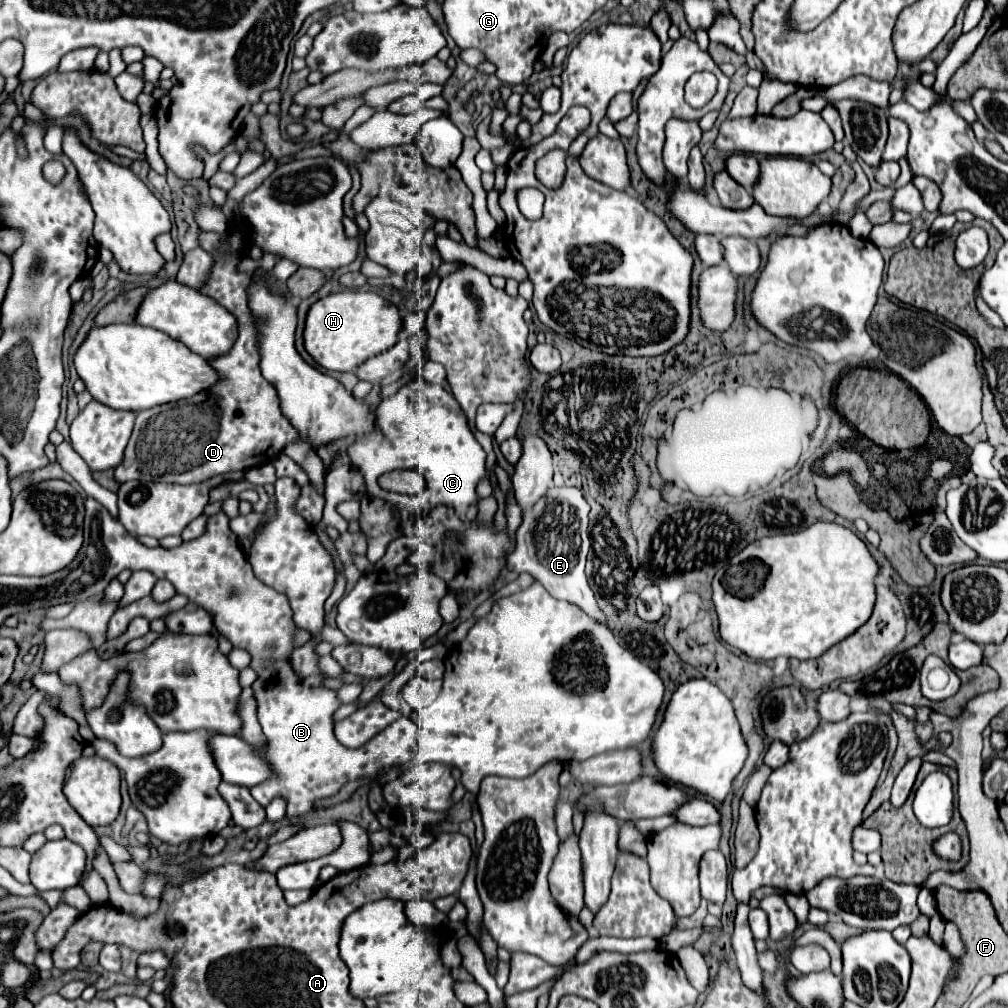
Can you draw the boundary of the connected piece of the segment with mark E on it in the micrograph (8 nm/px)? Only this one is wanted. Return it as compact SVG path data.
M549 488L549 492L531 508L531 512L523 514L523 524L517 530L517 546L507 558L507 568L513 572L517 570L517 574L531 574L553 598L575 604L593 622L607 626L607 616L599 610L595 592L585 576L585 558L591 548L587 514L589 504L579 488Z

